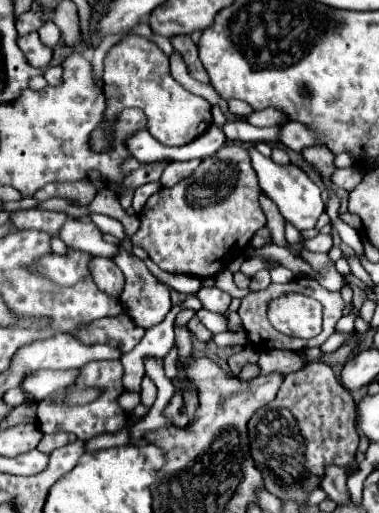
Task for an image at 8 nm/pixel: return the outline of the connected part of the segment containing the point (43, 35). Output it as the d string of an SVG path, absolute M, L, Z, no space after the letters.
M46 21L38 30L38 34L46 47L56 47L56 45L58 45L60 31L58 31L58 27L56 27L52 21Z

